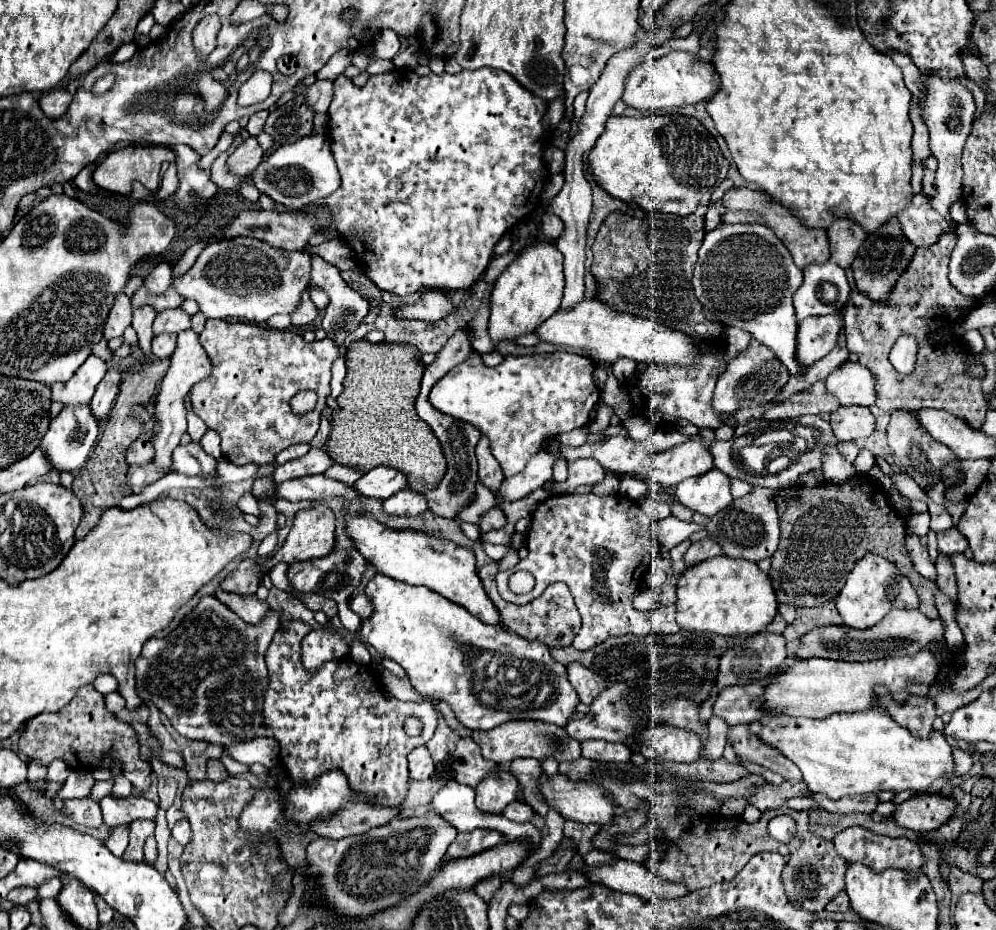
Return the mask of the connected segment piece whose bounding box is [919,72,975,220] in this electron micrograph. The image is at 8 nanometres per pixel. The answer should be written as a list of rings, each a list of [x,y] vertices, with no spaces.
[[[921,72],[921,84],[925,86],[925,96],[919,102],[919,110],[921,110],[921,118],[929,128],[929,146],[933,156],[939,160],[939,168],[935,174],[935,186],[937,186],[937,196],[931,198],[933,208],[943,216],[951,220],[949,208],[953,202],[961,200],[963,192],[961,192],[961,150],[963,144],[971,132],[971,124],[973,124],[973,114],[975,114],[975,100],[973,94],[959,84],[957,80],[945,80],[941,76],[937,76],[937,72]]]

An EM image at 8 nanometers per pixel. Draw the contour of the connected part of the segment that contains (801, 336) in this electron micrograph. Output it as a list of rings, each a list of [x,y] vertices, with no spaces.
[[[837,314],[803,320],[797,332],[797,364],[801,368],[807,368],[827,356],[837,346],[839,330],[841,320]]]

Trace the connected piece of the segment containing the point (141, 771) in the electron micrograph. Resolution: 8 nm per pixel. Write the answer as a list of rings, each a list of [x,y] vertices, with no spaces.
[[[93,684],[81,688],[75,698],[57,714],[37,714],[23,724],[19,738],[19,750],[39,766],[47,766],[53,760],[63,760],[71,770],[111,770],[115,764],[121,766],[121,774],[133,784],[135,790],[145,792],[151,786],[151,762],[141,758],[139,738],[131,724],[121,722],[117,716],[105,710],[103,694]]]

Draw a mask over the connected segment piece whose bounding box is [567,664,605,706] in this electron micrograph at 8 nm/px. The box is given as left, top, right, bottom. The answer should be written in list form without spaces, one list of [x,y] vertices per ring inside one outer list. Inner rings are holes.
[[[571,664],[567,668],[567,672],[569,672],[569,682],[579,692],[577,694],[579,700],[583,704],[587,704],[587,706],[593,702],[593,696],[597,692],[601,692],[601,688],[605,688],[605,682],[593,670],[589,670],[589,668],[581,668],[579,664]]]

